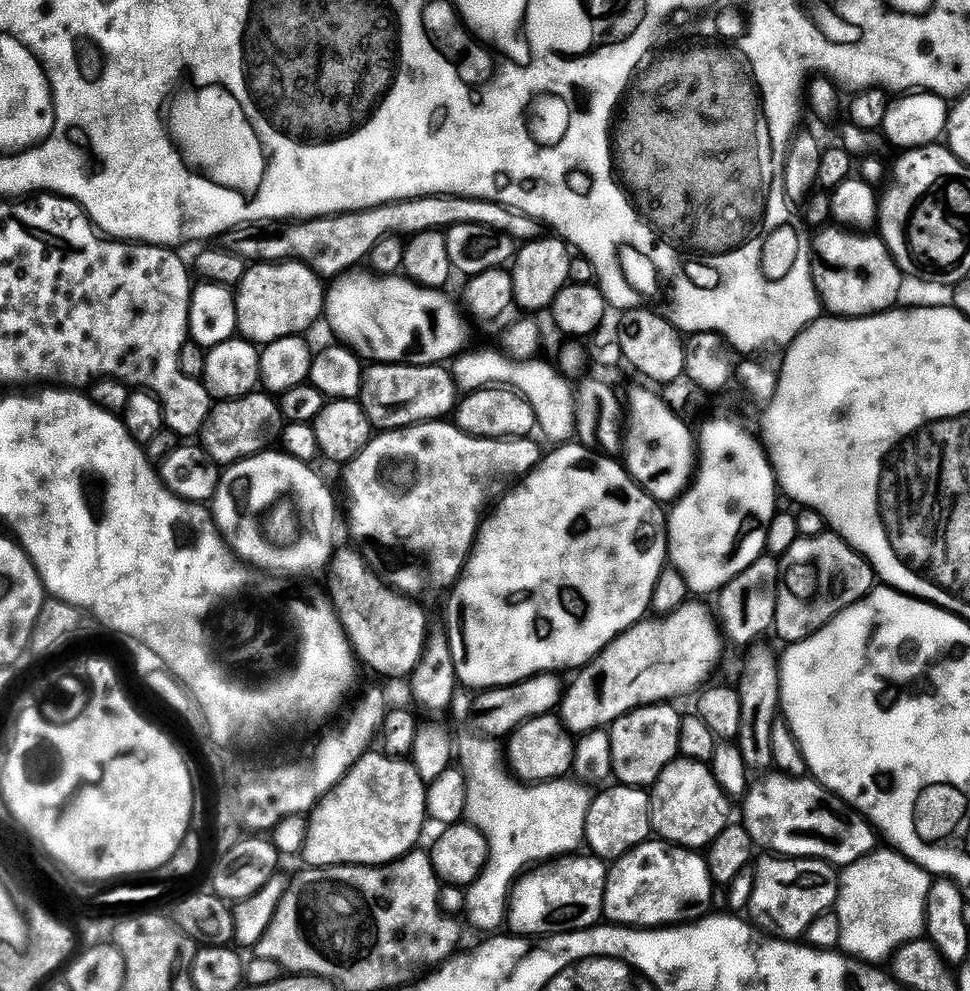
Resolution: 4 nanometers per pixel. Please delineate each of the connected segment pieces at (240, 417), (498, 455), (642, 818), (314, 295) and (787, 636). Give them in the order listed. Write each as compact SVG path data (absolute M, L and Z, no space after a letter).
M257 390L249 396L213 403L212 412L206 418L198 440L217 465L227 466L271 449L275 445L272 443L281 439L285 423L281 405L269 393Z
M440 420L384 430L373 435L368 445L343 465L344 488L348 491L348 516L352 519L348 532L356 536L355 547L368 567L392 591L407 598L443 597L451 593L464 573L486 509L540 463L542 451L534 441L527 436L498 440L489 436L465 436L455 423Z
M605 787L604 793L593 795L592 805L586 814L586 826L584 827L584 838L591 855L599 856L605 862L615 862L628 853L631 848L637 848L653 835L652 831L652 801L649 793L643 788L616 788Z
M284 258L281 264L256 262L245 271L239 284L235 285L236 323L239 335L263 346L278 338L299 336L307 333L307 328L324 316L325 285L313 268L295 259Z
M831 530L797 538L782 556L782 564L780 582L776 590L774 632L775 635L780 635L784 642L795 642L813 636L817 630L825 628L840 613L841 608L849 608L851 604L856 604L863 596L867 596L878 580L868 561Z

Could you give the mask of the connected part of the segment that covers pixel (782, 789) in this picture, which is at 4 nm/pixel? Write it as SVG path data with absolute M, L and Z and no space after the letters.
M768 774L761 780L764 780L761 784L753 783L749 787L748 795L743 797L742 823L753 838L759 837L761 832L773 853L802 860L824 860L833 866L847 866L877 851L878 833L868 823L868 819L846 801L838 799L829 788L824 788L818 781L783 774Z

